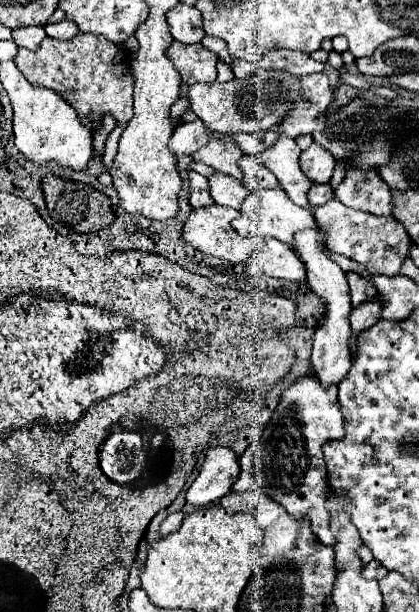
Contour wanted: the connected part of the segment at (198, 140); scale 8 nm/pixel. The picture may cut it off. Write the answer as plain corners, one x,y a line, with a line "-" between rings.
199,119
193,123
181,123
179,127
175,127
175,133
171,135
169,149
173,149
177,157
191,155
205,145
205,139
209,139
209,133
213,131
209,131

